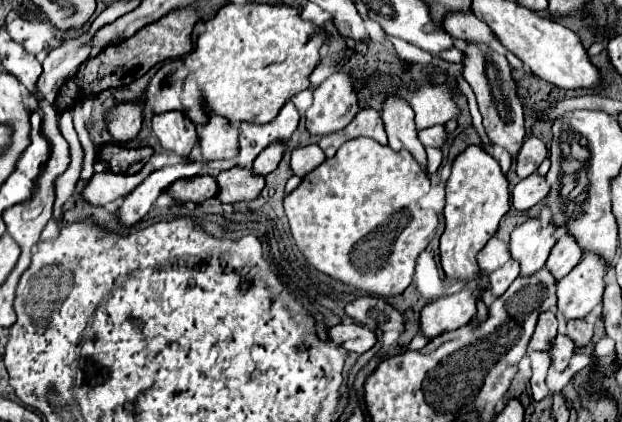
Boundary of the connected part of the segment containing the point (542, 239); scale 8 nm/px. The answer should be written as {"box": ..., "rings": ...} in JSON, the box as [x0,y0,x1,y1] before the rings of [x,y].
{"box":[511,217,555,275],"rings":[[[539,217],[527,219],[511,233],[511,257],[521,263],[521,275],[533,275],[541,267],[553,249],[555,241],[555,223],[541,223]]]}

